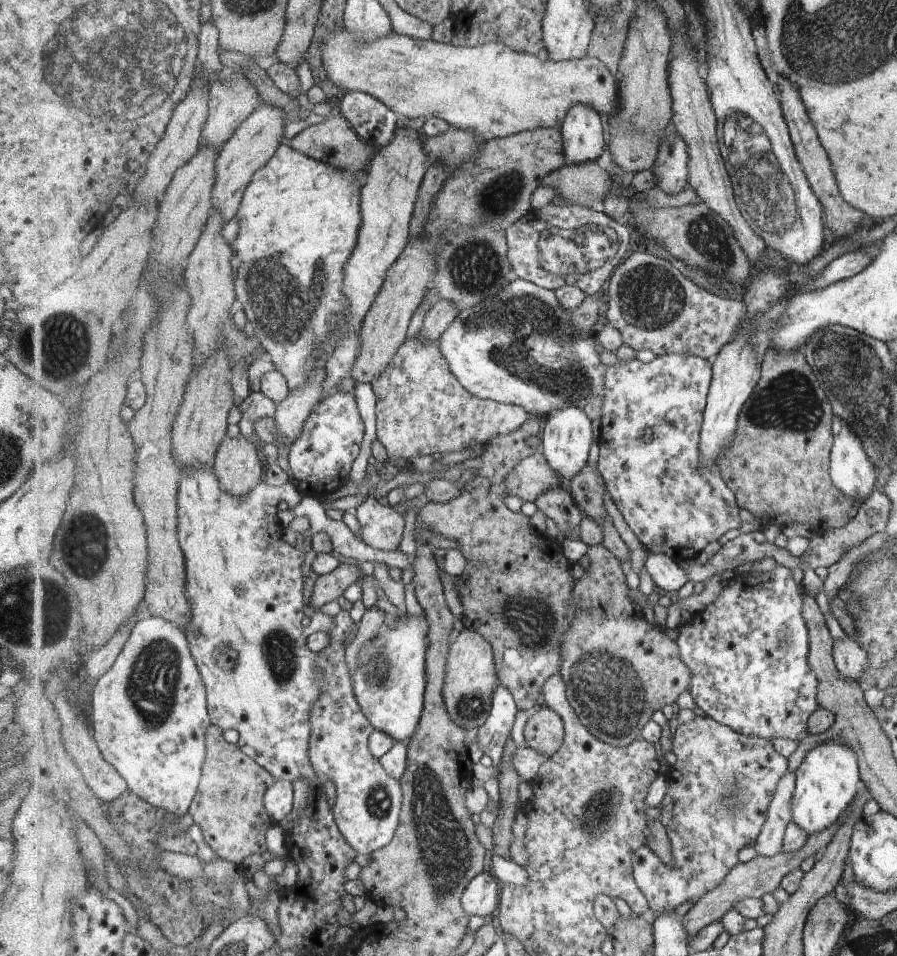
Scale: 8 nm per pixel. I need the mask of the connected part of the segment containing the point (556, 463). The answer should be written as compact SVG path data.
M569 406L563 410L555 410L545 420L545 426L542 432L542 447L545 457L551 467L561 474L565 482L580 474L585 469L593 442L598 439L598 433L593 429L593 420L589 414L579 406Z

